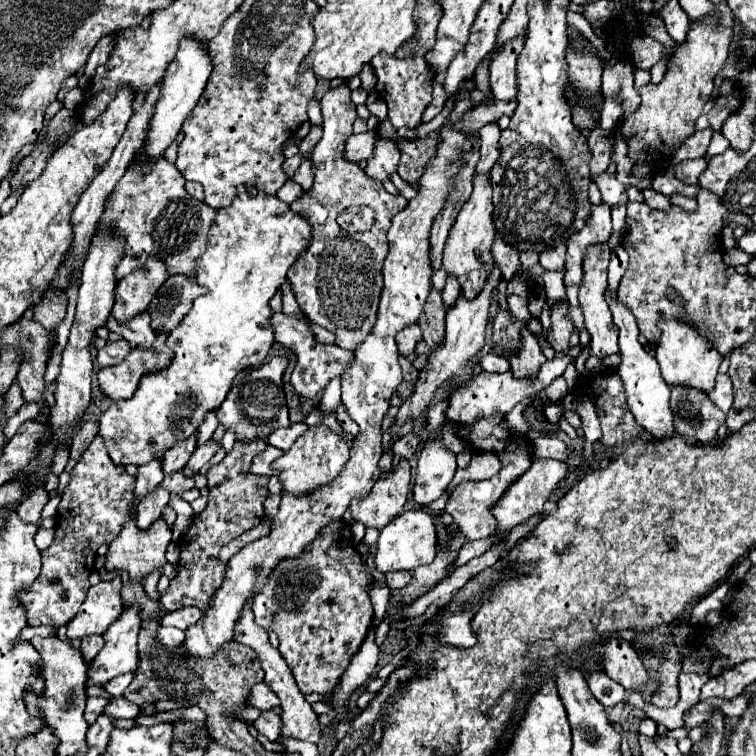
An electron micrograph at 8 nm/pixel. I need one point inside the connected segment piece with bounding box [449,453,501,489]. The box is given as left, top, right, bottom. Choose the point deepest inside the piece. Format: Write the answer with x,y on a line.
483,465

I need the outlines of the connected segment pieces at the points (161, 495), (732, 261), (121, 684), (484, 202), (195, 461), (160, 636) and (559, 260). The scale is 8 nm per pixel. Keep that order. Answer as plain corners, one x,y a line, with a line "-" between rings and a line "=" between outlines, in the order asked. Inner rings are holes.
161,485
155,487
151,493
141,497
135,509
135,523
139,529
147,529
157,517
161,517
163,507
169,503
169,491
=
727,249
727,251
723,251
723,263
727,263
727,265
737,267
737,265
747,265
749,261
751,261
751,255
747,255
741,249
=
135,671
133,673
129,673
129,675
119,675
119,677
115,677
115,679
111,679
103,689
111,695
111,697
121,697
123,695
123,691
125,691
125,687
127,687
127,683
131,683
135,679
=
475,175
473,177
473,193
471,197
463,203
455,225
449,233
445,253
443,253
443,267
447,269
449,275
455,275
461,283
461,293
467,295
467,299
475,297
479,293
479,287
483,287
483,279
487,279
487,271
491,269
491,243
495,237
495,227
493,227
493,203
491,203
491,181
489,175
-
475,251
481,251
479,261
475,257
=
209,439
205,445
199,445
199,447
193,451
191,459
187,461
183,473
185,473
185,475
195,475
219,449
221,449
221,443
215,441
215,439
=
159,627
157,629
157,641
161,643
161,645
165,645
165,647
179,647
181,643
183,643
183,639
185,639
185,633
183,631
179,631
179,629
171,629
171,627
=
559,243
553,249
545,249
539,255
539,263
543,265
543,269
547,271
559,271
565,265
565,243

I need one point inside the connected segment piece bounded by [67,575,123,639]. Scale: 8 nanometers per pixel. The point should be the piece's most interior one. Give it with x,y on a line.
103,605

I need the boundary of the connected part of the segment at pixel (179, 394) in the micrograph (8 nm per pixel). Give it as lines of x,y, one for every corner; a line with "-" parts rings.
243,187
233,199
231,207
217,211
213,225
207,233
205,253
197,261
197,283
207,287
207,295
193,301
189,315
171,331
167,345
173,349
173,359
161,371
145,373
139,381
137,391
131,399
121,399
109,405
109,409
99,417
99,435
109,451
115,465
143,465
151,459
161,457
167,447
187,439
203,423
203,415
217,409
223,403
233,379
251,365
259,365
271,351
273,327
271,327
271,297
285,283
289,267
299,259
299,255
309,247
311,227
309,223
295,215
289,205
271,195
249,197

